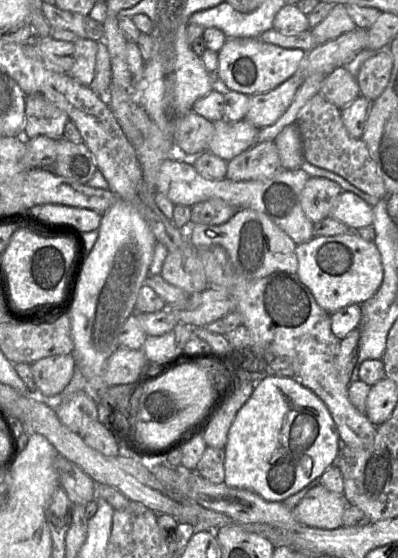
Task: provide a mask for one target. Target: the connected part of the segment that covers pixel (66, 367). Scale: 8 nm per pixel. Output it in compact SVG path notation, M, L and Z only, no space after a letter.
M71 354L42 358L31 364L32 377L36 389L54 407L58 396L73 378L75 359Z

